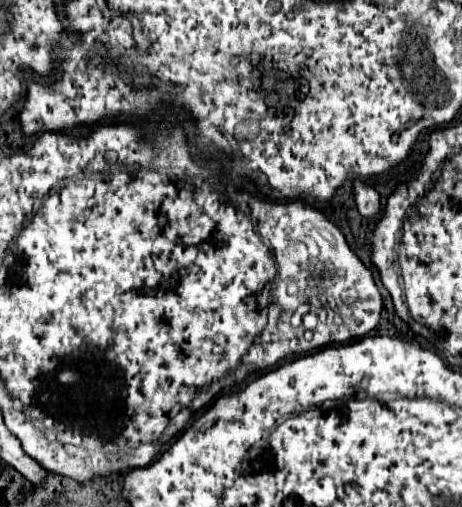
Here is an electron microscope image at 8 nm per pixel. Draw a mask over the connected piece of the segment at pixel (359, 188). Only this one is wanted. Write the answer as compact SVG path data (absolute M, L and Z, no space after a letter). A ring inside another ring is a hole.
M356 181L354 197L356 197L356 205L358 205L358 211L362 217L374 217L380 213L380 197L374 191L374 187L366 185L364 181Z

